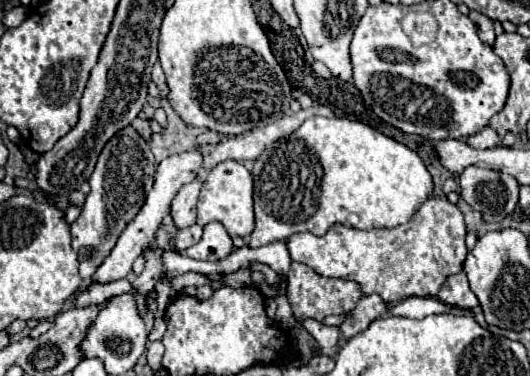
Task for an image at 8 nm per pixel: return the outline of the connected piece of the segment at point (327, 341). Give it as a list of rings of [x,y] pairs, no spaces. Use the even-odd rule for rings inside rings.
[[[307,319],[307,321],[303,321],[303,325],[315,337],[315,341],[321,347],[321,351],[325,355],[329,355],[329,357],[335,357],[335,353],[339,349],[339,345],[337,345],[337,341],[339,341],[339,329],[325,327],[323,323],[317,323],[315,319]]]

